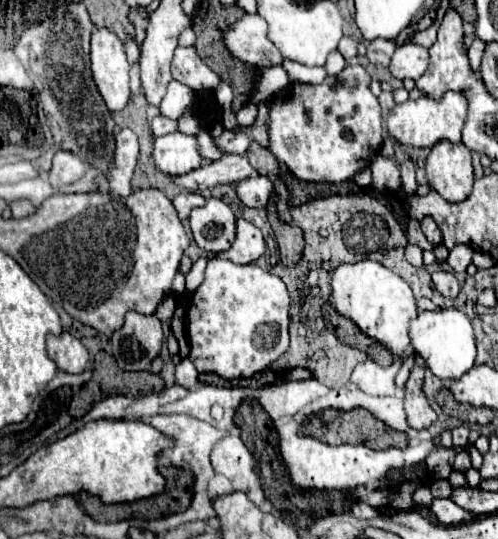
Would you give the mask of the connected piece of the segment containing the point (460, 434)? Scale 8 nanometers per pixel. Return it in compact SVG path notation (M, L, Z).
M455 427L453 431L453 447L461 449L467 445L467 437L469 437L469 429L467 427Z

